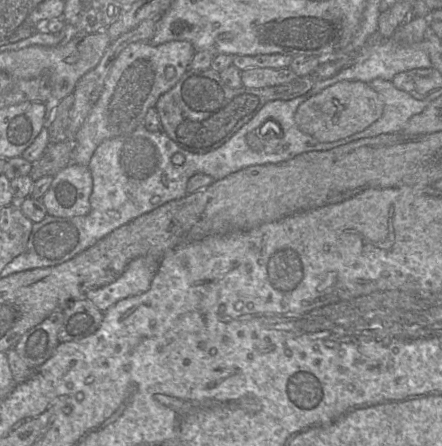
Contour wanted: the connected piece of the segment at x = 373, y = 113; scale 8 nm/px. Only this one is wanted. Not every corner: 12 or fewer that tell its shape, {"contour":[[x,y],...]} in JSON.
{"contour":[[343,80],[306,98],[302,132],[335,142],[381,118],[369,84]]}

